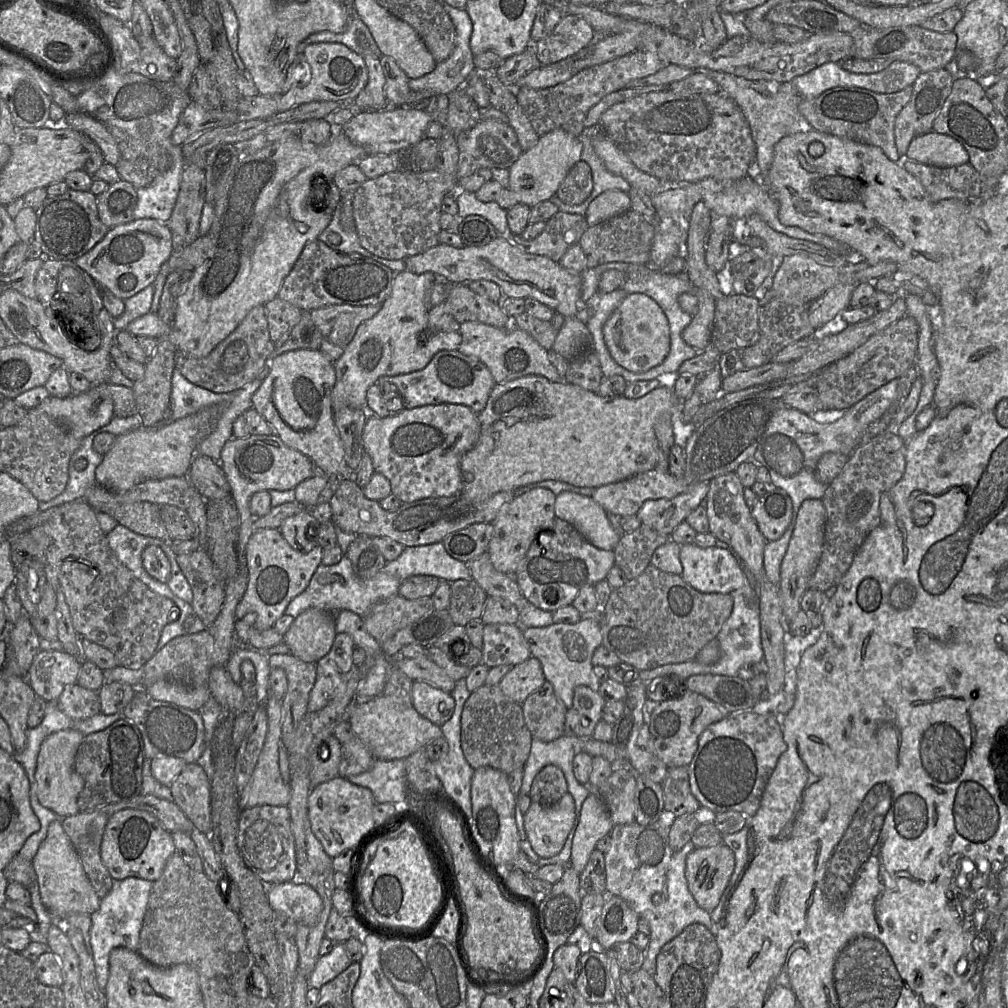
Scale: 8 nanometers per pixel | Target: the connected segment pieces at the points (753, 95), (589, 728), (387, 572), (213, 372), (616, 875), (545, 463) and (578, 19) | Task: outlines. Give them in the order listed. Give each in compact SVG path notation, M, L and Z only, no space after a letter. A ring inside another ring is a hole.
M703 70L701 72L716 81L721 89L720 92L729 96L746 117L756 145L754 172L758 173L758 178L763 182L763 176L766 175L772 165L776 143L784 136L808 127L806 120L798 110L802 96L791 81L778 83L767 80L747 80L715 70Z
M590 686L574 689L572 706L566 712L565 734L591 737L595 726L602 720L605 699Z
M442 541L427 545L405 547L397 559L387 562L375 576L366 580L359 578L355 574L351 561L347 556L343 555L341 560L335 565L320 563L308 587L290 601L285 614L296 618L308 608L314 607L324 611L331 611L332 613L350 610L364 618L375 604L399 595L399 588L402 582L414 575L432 575L441 581L449 583L458 579L473 579L467 564L449 555ZM324 573L340 575L341 582L335 581L330 584L320 584L318 579Z
M258 305L208 356L195 358L184 352L176 351L175 365L191 383L214 393L227 393L242 388L257 378L274 349L275 346L270 339L265 305Z
M658 821L645 826L636 822L614 825L609 834L610 846L604 853L606 892L625 900L641 919L649 923L649 944L644 950L641 968L652 976L661 948L687 926L701 923L712 934L714 929L710 913L696 903L686 880L686 859L696 847L689 841L679 851L674 851L669 845L669 831L670 827Z
M665 374L657 377L656 379L661 382L660 387L638 399L628 399L624 396L606 398L579 386L569 383L550 382L546 378L537 375L528 375L502 384L496 384L491 390L485 409L478 414L480 423L479 439L475 446L461 459L460 469L464 482L461 494L468 499L486 499L498 492L517 490L518 488L544 480L561 481L577 487L598 488L656 468L658 453L654 424L657 419L662 414L671 414L675 434L677 434L678 429L681 428L681 400L679 400L673 392L673 380L665 381L665 377L671 377L672 375L673 374Z
M565 13L553 31L534 44L541 65L557 63L589 46L594 28L581 16Z

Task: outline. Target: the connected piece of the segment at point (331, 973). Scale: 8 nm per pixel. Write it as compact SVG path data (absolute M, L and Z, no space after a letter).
M336 943L329 954L318 958L314 970L308 977L309 987L320 989L348 968L351 963L353 962L346 953L344 943Z

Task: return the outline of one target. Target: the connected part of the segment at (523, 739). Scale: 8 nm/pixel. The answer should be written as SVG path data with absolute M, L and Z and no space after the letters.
M483 685L471 692L461 715L461 747L473 769L489 766L510 774L526 763L532 739L524 720L522 704L507 697L499 685Z

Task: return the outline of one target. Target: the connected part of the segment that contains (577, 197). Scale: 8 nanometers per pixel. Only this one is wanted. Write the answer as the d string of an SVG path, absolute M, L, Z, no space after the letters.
M580 160L569 170L556 195L565 204L579 205L589 197L592 189L592 170L588 163Z

